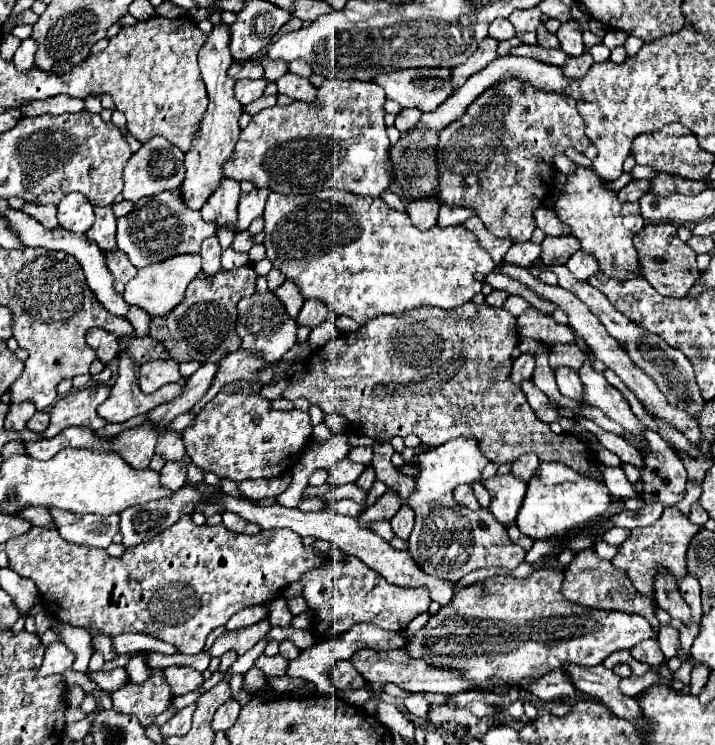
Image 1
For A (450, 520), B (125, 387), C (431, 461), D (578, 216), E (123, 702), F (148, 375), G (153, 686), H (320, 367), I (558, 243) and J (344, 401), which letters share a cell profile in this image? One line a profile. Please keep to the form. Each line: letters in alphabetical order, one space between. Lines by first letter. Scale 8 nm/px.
A C
B
D
E G
F
H J
I

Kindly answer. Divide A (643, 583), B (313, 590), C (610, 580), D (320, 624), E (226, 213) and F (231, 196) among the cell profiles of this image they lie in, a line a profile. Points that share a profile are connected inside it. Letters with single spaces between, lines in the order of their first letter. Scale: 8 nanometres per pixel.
A
B D
C
E F

